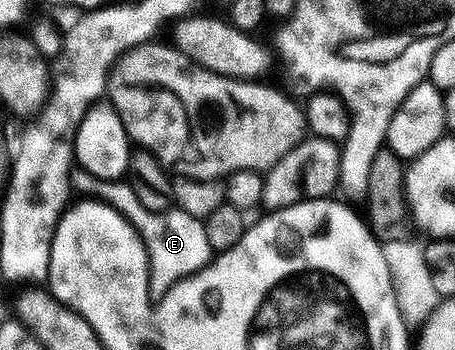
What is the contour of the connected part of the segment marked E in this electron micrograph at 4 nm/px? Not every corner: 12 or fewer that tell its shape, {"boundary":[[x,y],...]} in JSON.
{"boundary":[[74,171],[71,184],[141,236],[156,302],[210,263],[204,223],[147,210],[124,179]]}

